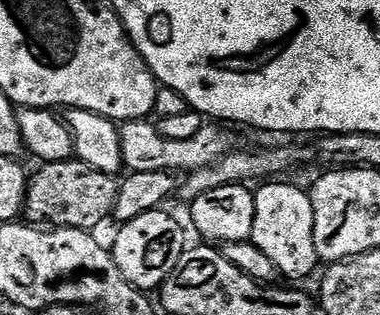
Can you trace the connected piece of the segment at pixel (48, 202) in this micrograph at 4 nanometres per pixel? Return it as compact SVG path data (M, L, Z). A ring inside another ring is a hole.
M77 160L48 162L38 169L42 170L35 174L33 171L26 187L24 218L27 223L41 224L46 228L94 232L105 218L113 215L120 185L115 175L105 174Z

